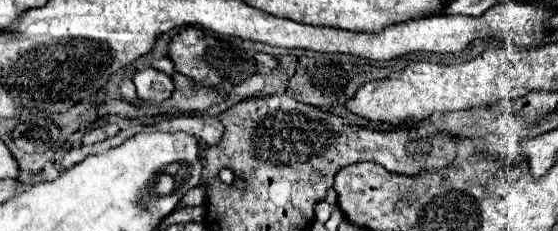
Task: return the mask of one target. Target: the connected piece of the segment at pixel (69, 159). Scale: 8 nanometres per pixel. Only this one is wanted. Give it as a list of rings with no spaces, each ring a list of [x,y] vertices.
[[[91,145],[91,147],[81,147],[81,149],[71,149],[65,157],[63,157],[63,169],[69,169],[69,167],[73,167],[75,163],[79,163],[85,155],[93,155],[93,153],[101,153],[101,151],[105,151],[103,149],[103,145]]]

